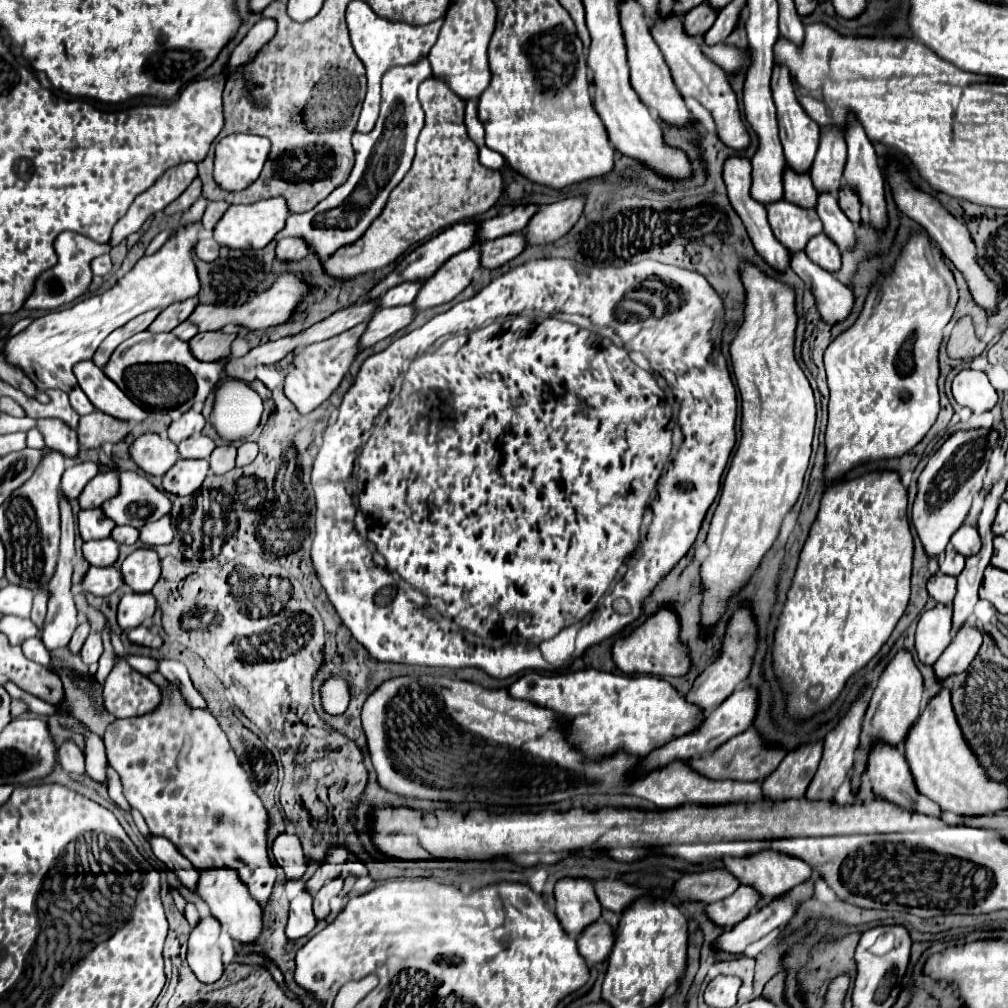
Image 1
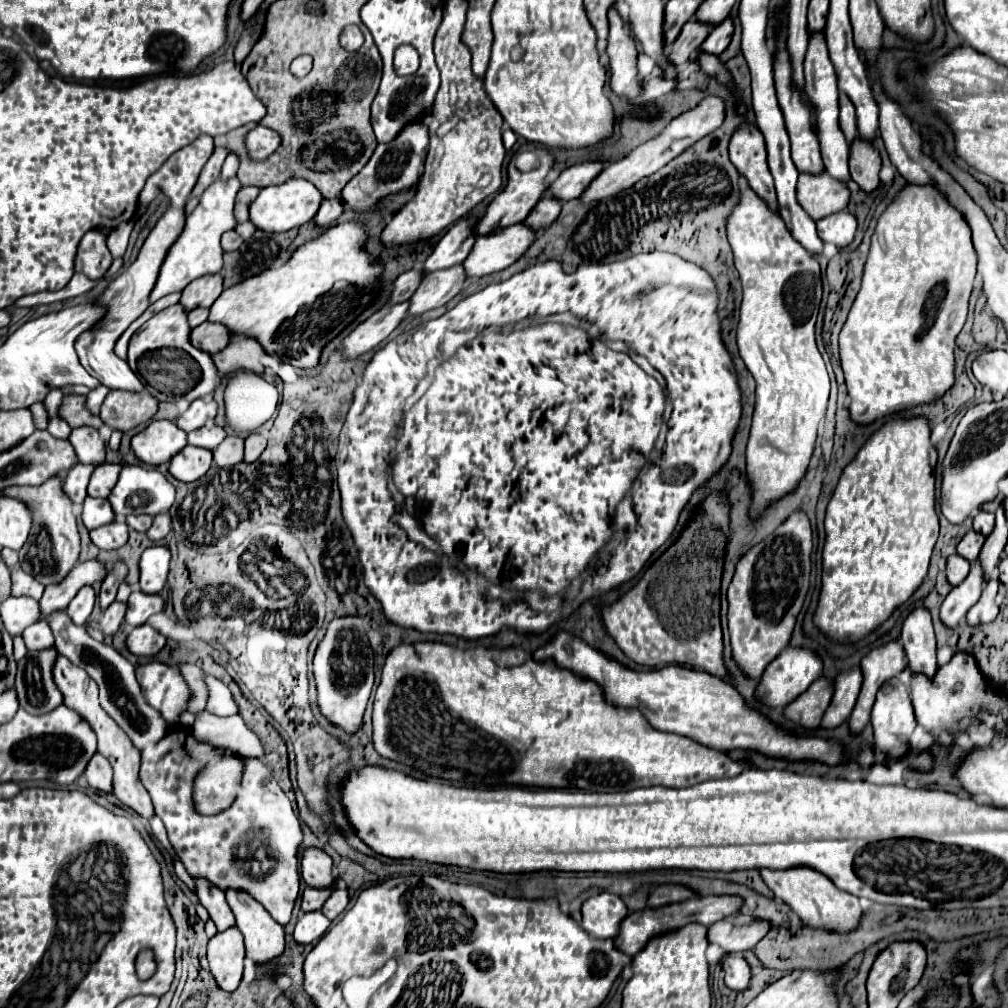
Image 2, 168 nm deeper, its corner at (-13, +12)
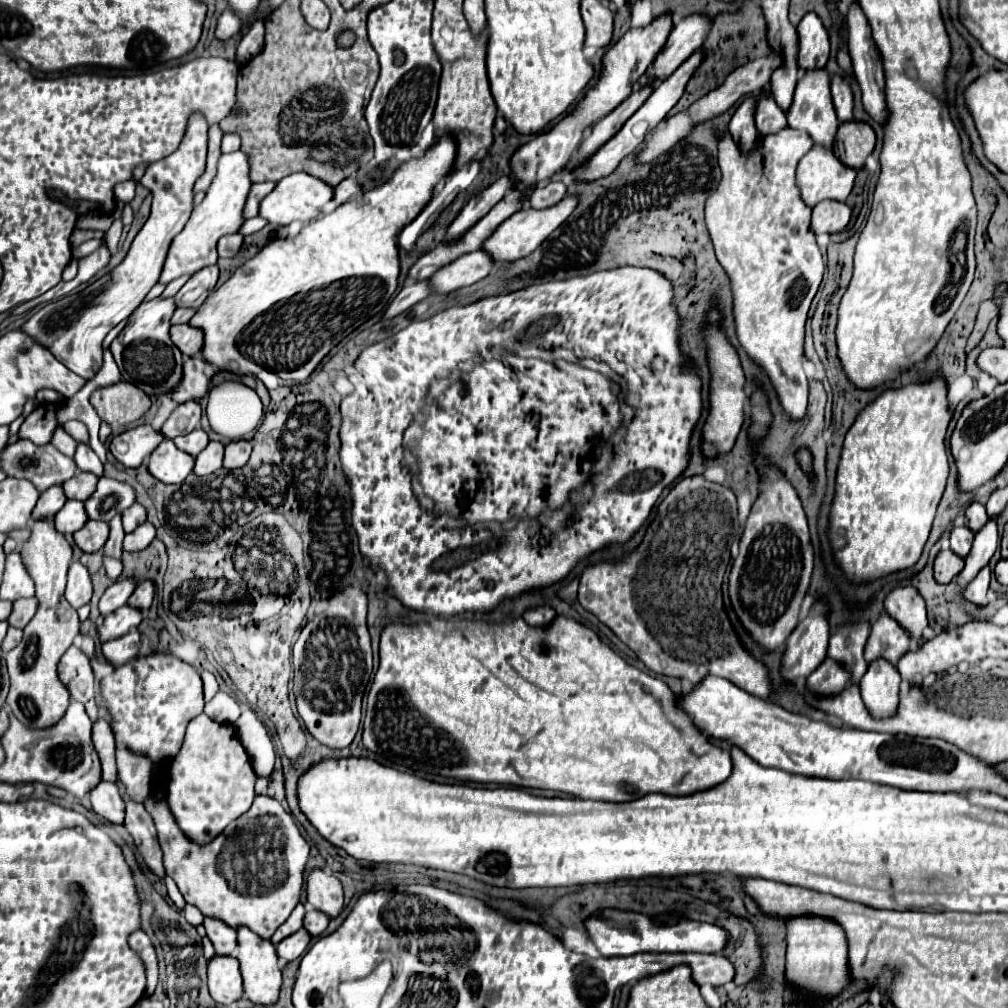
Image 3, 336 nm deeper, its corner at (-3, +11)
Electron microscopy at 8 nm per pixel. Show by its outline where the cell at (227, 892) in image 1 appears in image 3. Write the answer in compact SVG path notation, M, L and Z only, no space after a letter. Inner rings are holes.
M237 929L237 941L235 957L241 965L245 997L259 1007L275 1005L279 1001L283 977L273 943L255 937L249 929Z

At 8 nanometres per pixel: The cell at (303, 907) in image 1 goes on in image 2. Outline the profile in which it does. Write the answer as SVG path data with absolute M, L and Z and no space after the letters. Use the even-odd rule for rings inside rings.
M319 910L301 912L295 932L293 932L293 938L299 944L311 944L311 942L317 942L327 932L329 926L331 926L331 922L323 912L319 912Z

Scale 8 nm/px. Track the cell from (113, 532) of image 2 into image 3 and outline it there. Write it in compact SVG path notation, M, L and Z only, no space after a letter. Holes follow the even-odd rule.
M87 521L79 531L73 533L73 539L83 553L95 553L105 545L107 533L109 525L105 521Z

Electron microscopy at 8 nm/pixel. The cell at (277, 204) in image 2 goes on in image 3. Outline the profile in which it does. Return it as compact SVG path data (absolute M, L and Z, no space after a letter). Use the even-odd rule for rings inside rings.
M295 173L279 181L275 191L265 197L261 203L259 215L265 217L269 223L275 225L289 225L291 221L301 221L307 223L323 213L323 207L333 199L333 187L327 185L325 181L309 175L309 173Z

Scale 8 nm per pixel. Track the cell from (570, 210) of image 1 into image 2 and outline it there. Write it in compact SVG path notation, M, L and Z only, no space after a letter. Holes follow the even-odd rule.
M709 96L705 100L699 102L699 106L695 106L693 110L677 116L675 120L671 120L671 124L659 134L655 136L653 140L641 144L639 148L635 148L633 152L629 152L623 160L615 162L615 164L609 164L607 168L601 170L601 174L597 178L593 178L593 182L583 190L583 194L579 196L579 202L581 204L591 204L595 200L603 200L603 198L609 198L609 196L615 196L617 192L633 186L637 180L657 172L659 168L663 168L669 160L673 160L677 154L681 154L683 150L687 150L691 144L695 144L699 138L707 136L709 132L717 130L721 124L723 124L723 116L725 116L725 104L721 98L715 98L715 96Z

